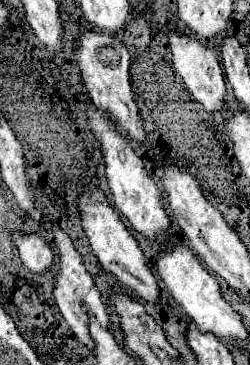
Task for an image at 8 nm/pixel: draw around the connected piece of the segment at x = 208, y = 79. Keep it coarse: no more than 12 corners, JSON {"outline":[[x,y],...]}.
{"outline":[[170,33],[174,69],[210,115],[226,111],[216,55]]}

